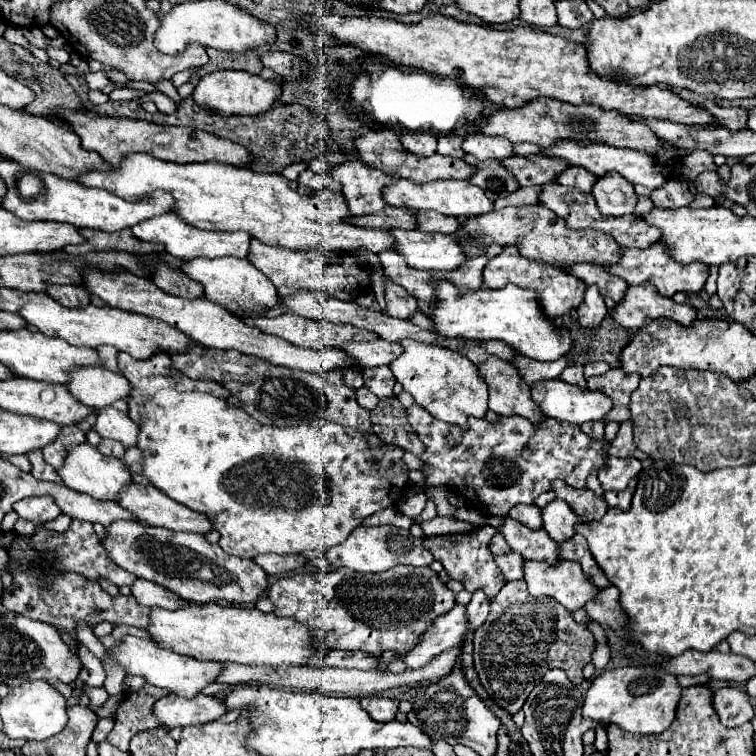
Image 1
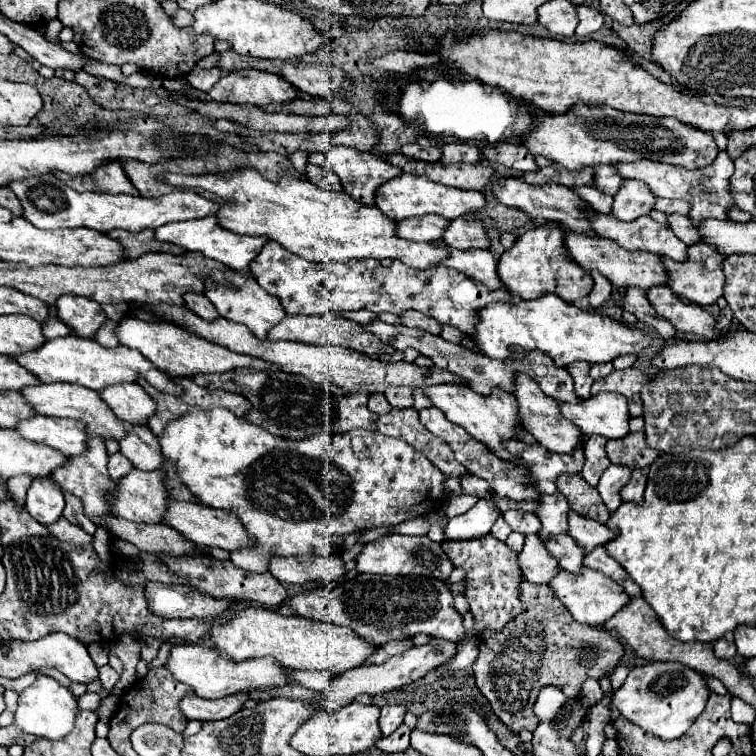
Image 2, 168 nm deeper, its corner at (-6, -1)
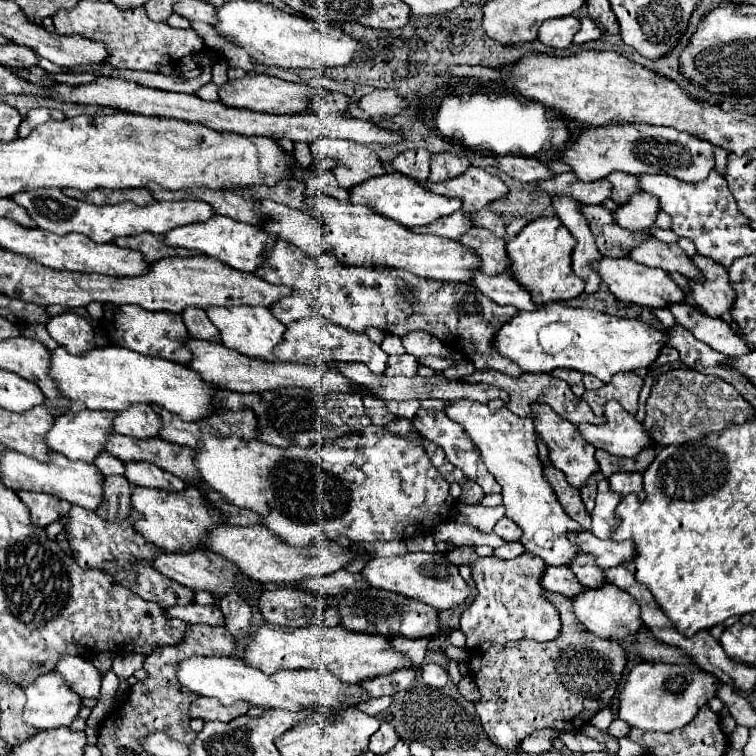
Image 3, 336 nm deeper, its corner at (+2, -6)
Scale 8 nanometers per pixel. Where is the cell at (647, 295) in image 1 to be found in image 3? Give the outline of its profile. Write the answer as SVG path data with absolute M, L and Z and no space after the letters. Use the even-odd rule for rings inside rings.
M671 304L669 306L675 320L687 328L697 340L705 342L713 350L725 354L727 358L739 358L751 348L735 334L735 330L721 318L709 318L697 306L691 304Z

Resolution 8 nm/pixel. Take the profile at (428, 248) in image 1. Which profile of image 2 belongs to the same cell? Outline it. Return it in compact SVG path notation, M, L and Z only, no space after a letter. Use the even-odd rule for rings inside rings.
M443 239L431 241L431 245L443 247L449 251L449 257L441 261L445 267L453 267L467 277L473 277L481 283L485 283L489 289L499 289L503 287L497 275L497 257L487 251L487 249L477 249L477 251L457 251L455 247L449 247Z

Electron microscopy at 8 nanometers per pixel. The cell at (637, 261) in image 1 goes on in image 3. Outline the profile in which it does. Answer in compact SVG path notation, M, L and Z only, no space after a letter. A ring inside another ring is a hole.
M699 254L693 258L693 262L695 262L695 266L699 266L703 270L703 276L705 276L705 282L701 282L701 284L697 280L689 282L689 288L693 292L697 306L713 318L723 316L725 312L729 312L733 308L733 302L735 302L735 292L729 284L727 268L723 268L721 264L715 264L713 260L699 256Z

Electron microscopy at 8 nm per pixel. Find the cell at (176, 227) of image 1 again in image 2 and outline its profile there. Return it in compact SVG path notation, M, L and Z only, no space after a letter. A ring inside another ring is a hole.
M203 217L203 219L195 219L195 221L181 221L181 223L167 223L155 229L155 239L157 241L167 241L173 245L179 245L187 251L199 251L203 255L207 255L209 259L215 259L227 267L233 269L247 269L249 263L259 255L261 247L265 245L267 237L249 237L249 235L237 235L231 233L223 227L217 225L215 217Z

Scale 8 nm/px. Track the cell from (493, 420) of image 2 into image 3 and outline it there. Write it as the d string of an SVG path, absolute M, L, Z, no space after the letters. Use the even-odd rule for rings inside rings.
M471 400L451 402L445 408L445 414L465 428L473 444L479 448L487 470L503 486L503 506L507 508L507 518L521 526L521 544L525 550L543 558L549 566L571 566L575 554L579 554L581 548L571 544L567 534L579 532L583 528L565 514L551 484L543 476L543 464L537 458L537 436L533 420L515 416L507 408L491 412L485 404Z

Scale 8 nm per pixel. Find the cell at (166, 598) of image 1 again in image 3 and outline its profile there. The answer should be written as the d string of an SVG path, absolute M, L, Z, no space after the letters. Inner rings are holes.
M187 604L167 608L165 614L169 618L179 618L187 624L209 624L209 626L225 626L225 618L217 606L201 606L201 604Z

